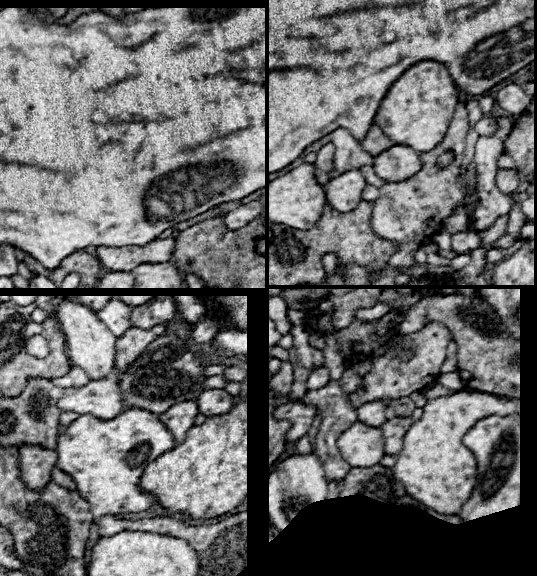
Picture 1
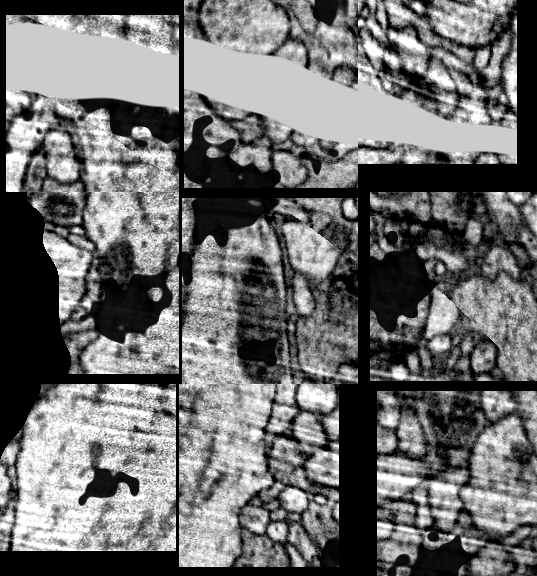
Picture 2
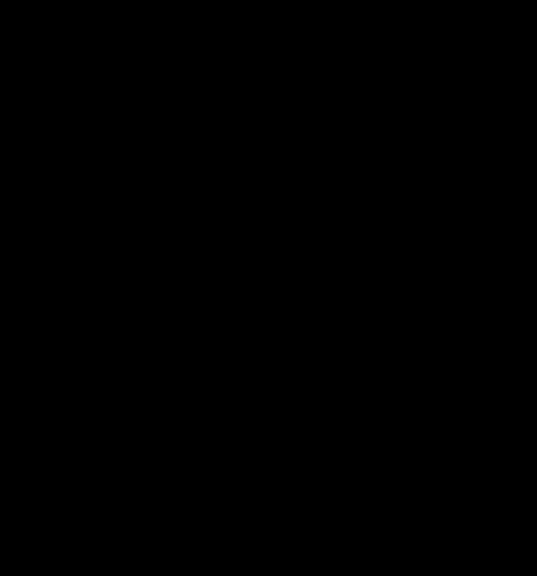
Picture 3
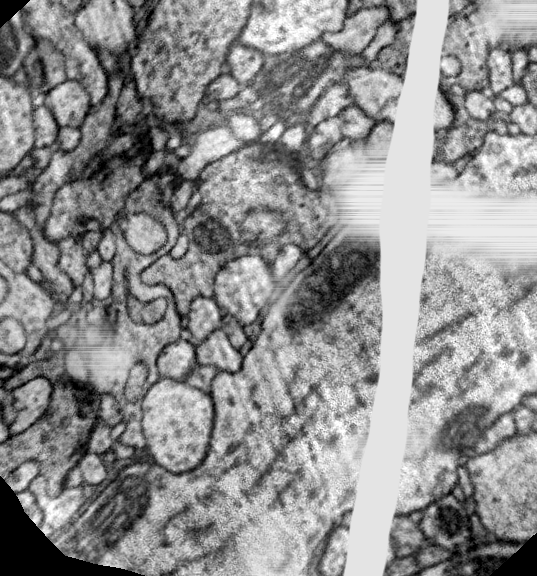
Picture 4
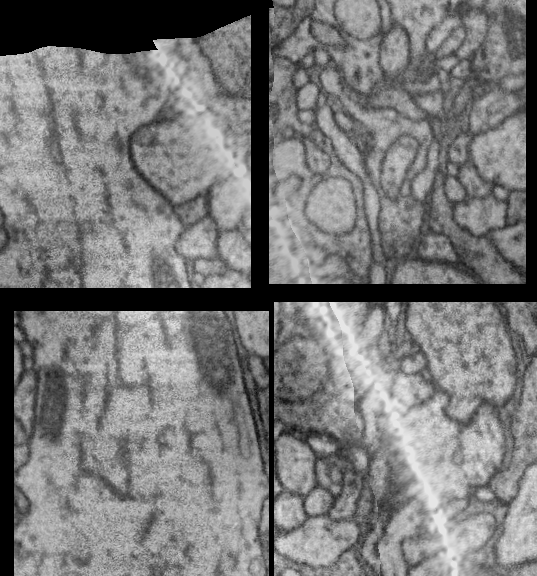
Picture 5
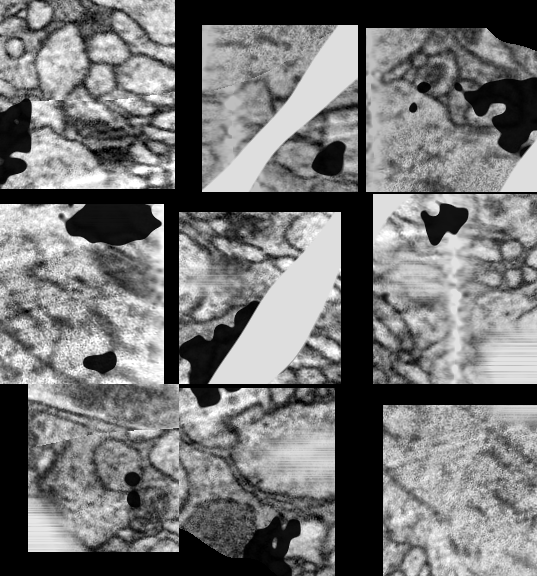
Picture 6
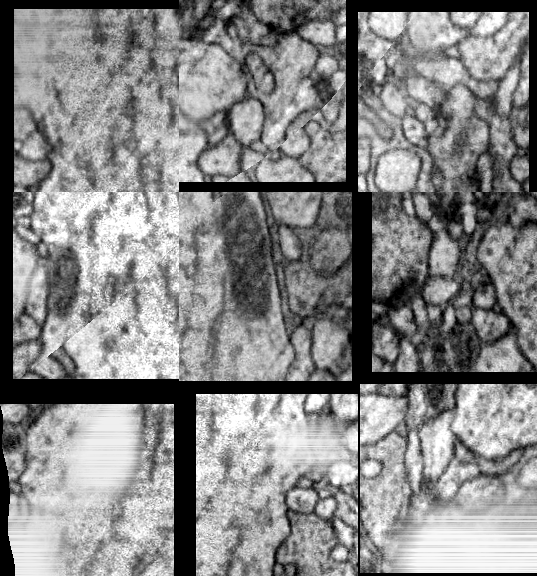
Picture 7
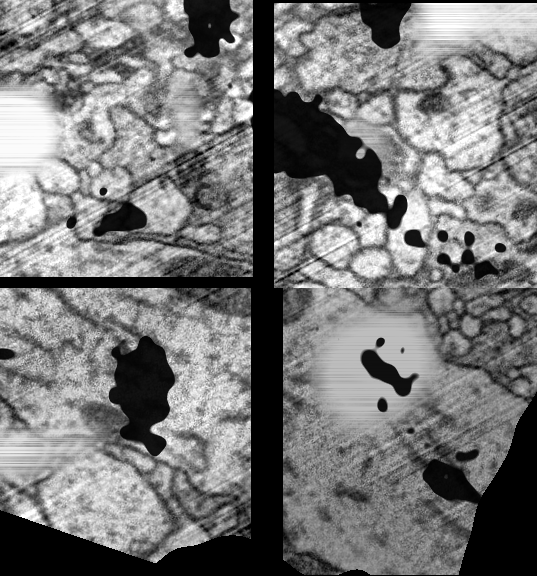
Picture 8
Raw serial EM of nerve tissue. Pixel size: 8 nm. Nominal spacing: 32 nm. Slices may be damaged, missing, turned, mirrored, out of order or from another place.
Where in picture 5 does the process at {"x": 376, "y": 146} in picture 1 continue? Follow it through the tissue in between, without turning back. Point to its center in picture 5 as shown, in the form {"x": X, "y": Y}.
{"x": 191, "y": 213}

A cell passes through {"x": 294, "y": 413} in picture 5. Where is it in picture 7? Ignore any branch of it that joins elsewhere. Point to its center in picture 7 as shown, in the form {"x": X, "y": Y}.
{"x": 396, "y": 269}

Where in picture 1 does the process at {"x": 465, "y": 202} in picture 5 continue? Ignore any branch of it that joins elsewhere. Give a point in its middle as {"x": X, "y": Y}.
{"x": 361, "y": 447}

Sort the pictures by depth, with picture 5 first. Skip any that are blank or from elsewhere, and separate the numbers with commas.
5, 6, 7, 4, 2, 8, 1

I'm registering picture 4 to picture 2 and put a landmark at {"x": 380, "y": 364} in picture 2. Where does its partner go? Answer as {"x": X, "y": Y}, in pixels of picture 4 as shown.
{"x": 295, "y": 160}

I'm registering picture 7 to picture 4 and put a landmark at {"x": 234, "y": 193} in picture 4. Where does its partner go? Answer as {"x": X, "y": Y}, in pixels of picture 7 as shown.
{"x": 391, "y": 241}

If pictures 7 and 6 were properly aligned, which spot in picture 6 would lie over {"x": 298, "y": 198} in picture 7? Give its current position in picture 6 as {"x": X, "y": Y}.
{"x": 178, "y": 457}

